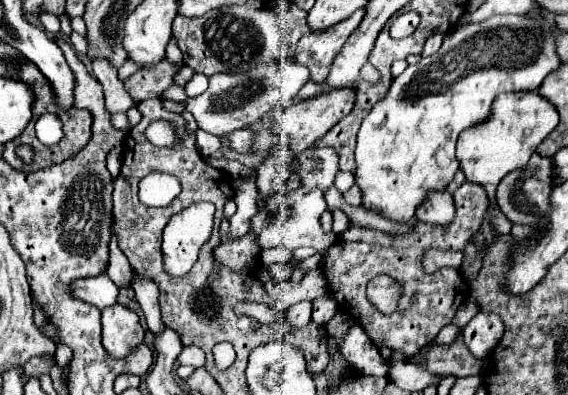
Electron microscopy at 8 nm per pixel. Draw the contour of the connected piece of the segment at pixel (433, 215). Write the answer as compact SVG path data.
M447 191L429 195L429 199L417 209L417 219L423 223L447 227L455 219L453 197Z

